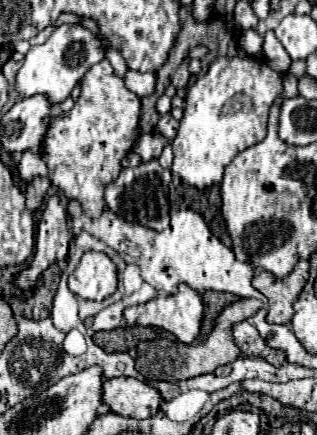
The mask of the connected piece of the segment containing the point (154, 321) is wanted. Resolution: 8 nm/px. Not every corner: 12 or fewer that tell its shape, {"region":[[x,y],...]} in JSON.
{"region":[[187,284],[177,294],[125,308],[129,326],[155,326],[191,344],[203,302]]}

